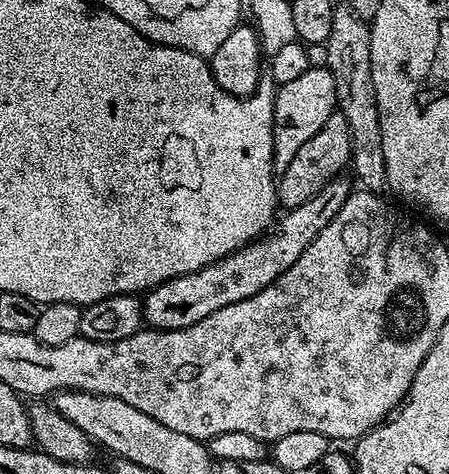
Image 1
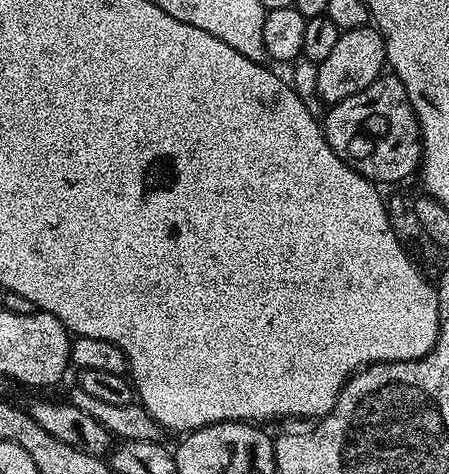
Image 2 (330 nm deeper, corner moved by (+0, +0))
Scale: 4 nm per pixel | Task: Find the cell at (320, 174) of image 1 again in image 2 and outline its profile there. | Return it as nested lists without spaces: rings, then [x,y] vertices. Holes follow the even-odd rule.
[[[381,74],[366,90],[342,98],[322,116],[322,131],[330,150],[358,174],[377,186],[396,184],[415,173],[420,166],[422,145],[420,123],[406,98],[406,86],[398,77]]]

